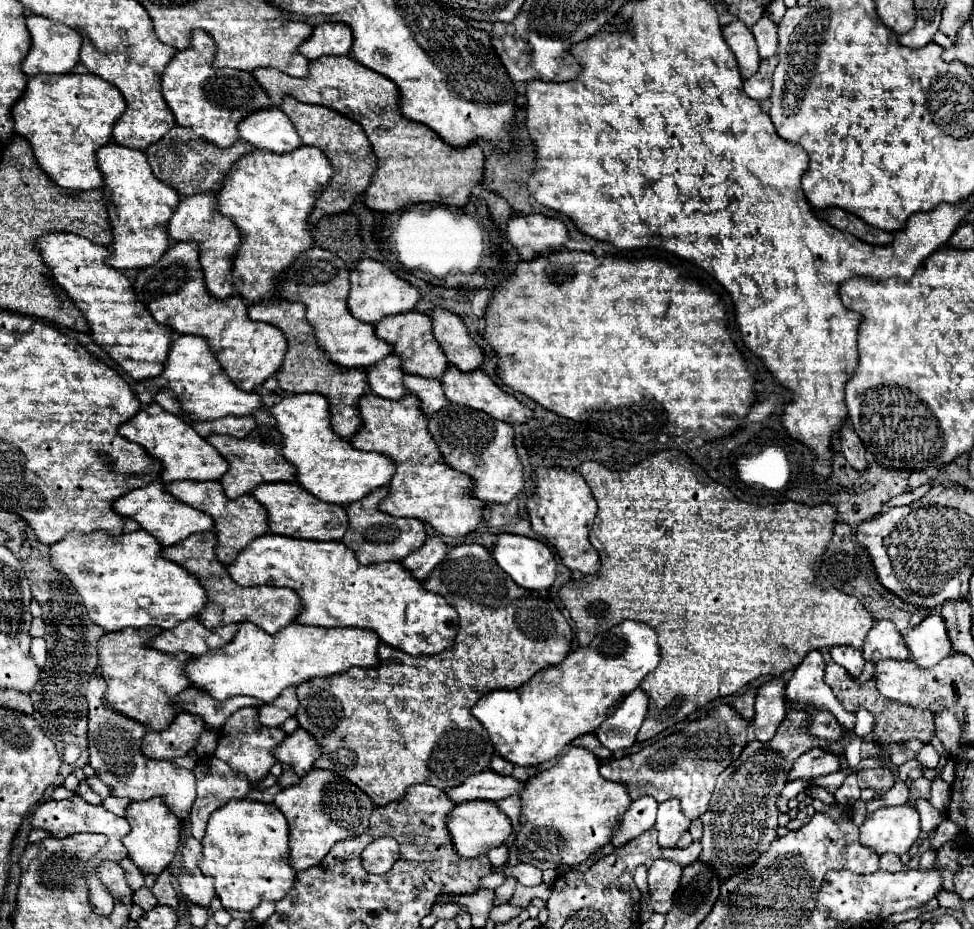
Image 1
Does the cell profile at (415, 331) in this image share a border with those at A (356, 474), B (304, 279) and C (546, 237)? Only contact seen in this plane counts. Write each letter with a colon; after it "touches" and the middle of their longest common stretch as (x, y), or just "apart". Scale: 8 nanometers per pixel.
A: apart
B: touches (383, 339)
C: apart

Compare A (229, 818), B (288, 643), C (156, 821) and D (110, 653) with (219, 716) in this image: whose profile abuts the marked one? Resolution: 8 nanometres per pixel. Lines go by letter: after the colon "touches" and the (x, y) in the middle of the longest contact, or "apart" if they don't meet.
A: apart
B: touches (229, 698)
C: apart
D: touches (178, 695)

